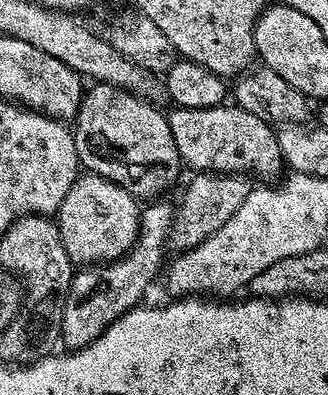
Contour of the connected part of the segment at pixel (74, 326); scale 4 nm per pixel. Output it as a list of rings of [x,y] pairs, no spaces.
[[[165,198],[149,202],[141,208],[141,229],[133,248],[118,260],[110,260],[107,264],[95,264],[74,271],[73,281],[65,291],[65,305],[61,319],[60,343],[66,349],[76,350],[95,342],[111,322],[115,322],[124,312],[138,307],[145,296],[145,291],[159,277],[166,263],[167,241],[173,225],[174,205],[169,205]]]

